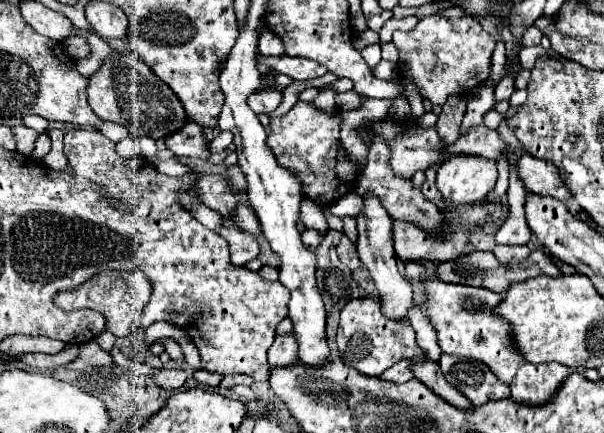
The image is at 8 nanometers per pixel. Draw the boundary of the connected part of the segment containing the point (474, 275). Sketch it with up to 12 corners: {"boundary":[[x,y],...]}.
{"boundary":[[474,251],[434,269],[406,263],[410,281],[444,283],[506,293],[528,277],[558,277],[546,251],[516,265],[500,265],[492,251]]}

